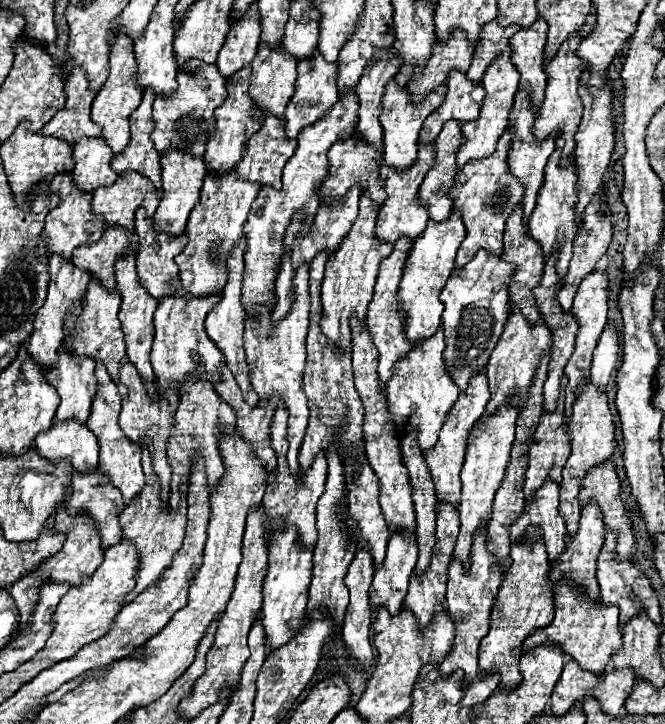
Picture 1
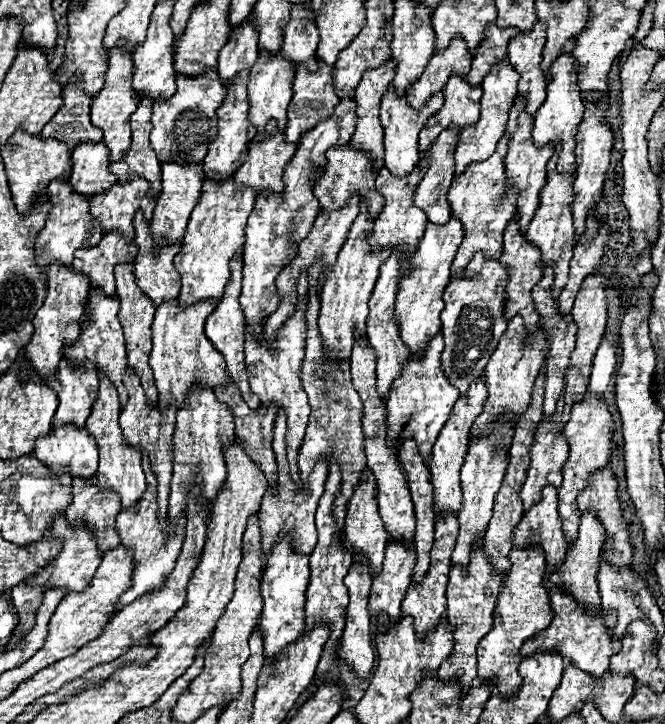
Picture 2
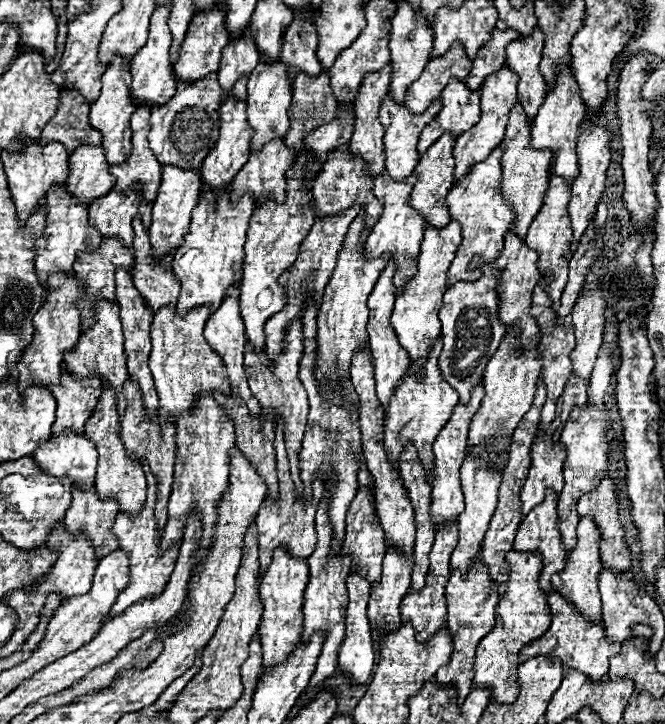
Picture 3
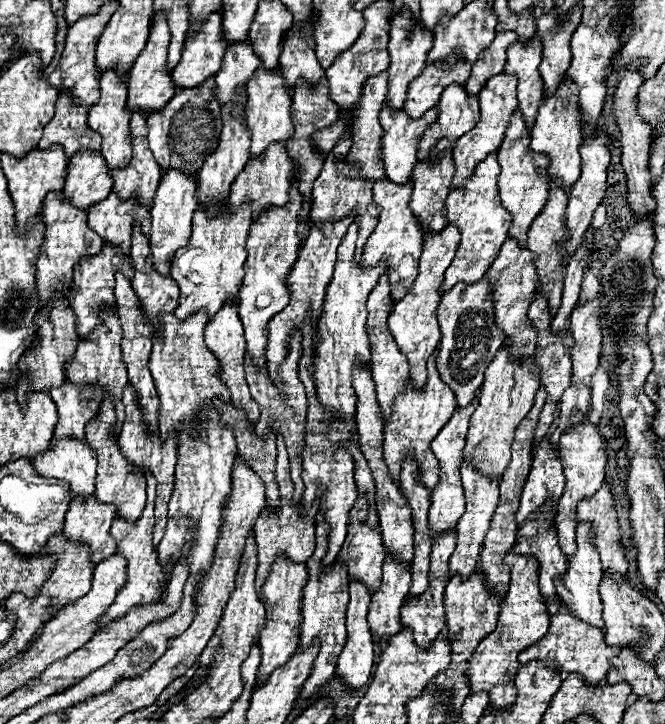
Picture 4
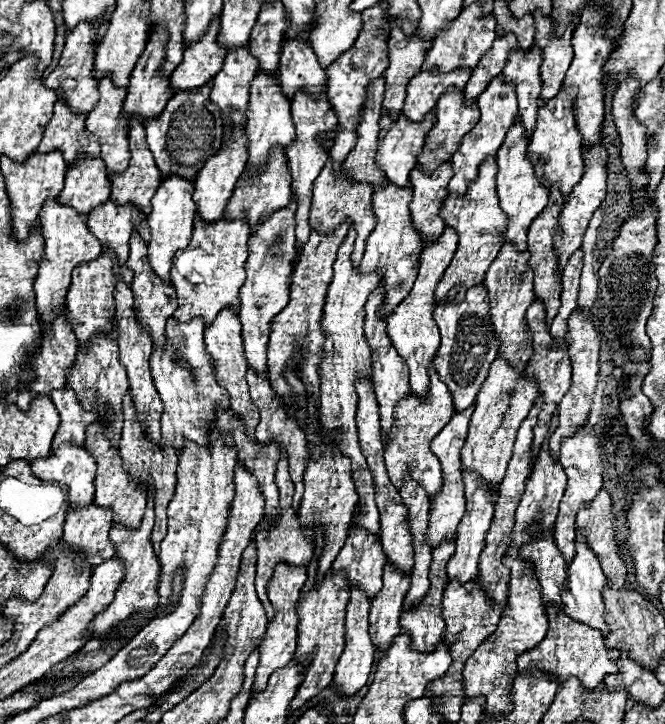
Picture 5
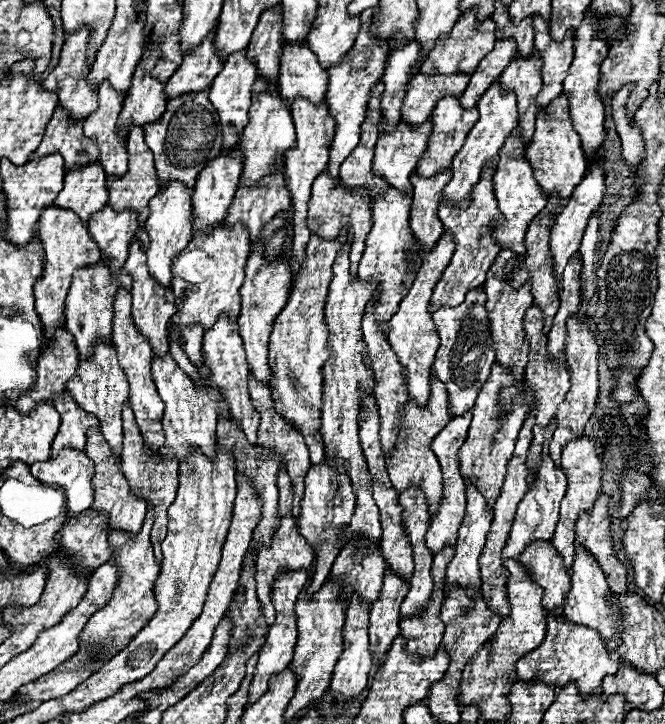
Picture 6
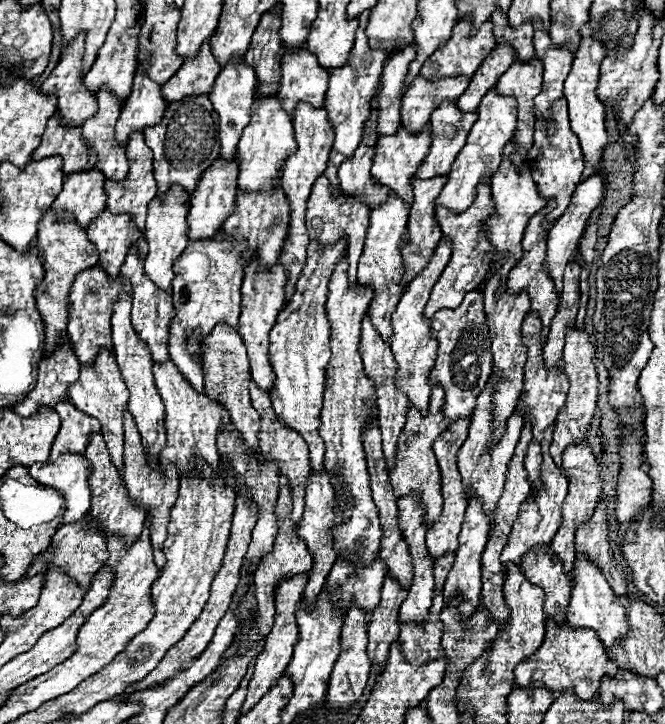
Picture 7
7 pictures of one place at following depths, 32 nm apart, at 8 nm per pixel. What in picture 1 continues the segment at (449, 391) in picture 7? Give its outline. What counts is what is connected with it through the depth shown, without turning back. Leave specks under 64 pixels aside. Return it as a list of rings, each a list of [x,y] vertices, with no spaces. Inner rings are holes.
[[[478,252],[472,262],[468,262],[464,268],[456,268],[450,274],[440,292],[440,300],[444,304],[442,324],[446,334],[446,366],[460,390],[468,386],[468,380],[478,368],[488,364],[490,354],[496,348],[502,326],[510,312],[508,286],[512,276],[514,264],[506,262],[502,256]]]

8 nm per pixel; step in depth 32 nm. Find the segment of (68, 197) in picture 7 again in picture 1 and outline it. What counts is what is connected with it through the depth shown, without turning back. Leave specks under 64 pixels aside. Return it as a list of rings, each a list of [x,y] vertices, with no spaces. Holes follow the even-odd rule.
[[[78,138],[74,144],[74,182],[84,188],[84,192],[114,184],[118,174],[110,166],[112,158],[112,148],[104,138]]]

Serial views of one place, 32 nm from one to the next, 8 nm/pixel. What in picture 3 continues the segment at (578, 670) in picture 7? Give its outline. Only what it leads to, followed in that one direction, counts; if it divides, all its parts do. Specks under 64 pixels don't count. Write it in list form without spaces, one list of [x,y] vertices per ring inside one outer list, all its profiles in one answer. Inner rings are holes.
[[[552,590],[552,594],[548,596],[548,604],[550,604],[550,612],[552,612],[552,624],[544,632],[544,636],[536,638],[534,642],[526,644],[520,650],[520,660],[524,662],[530,656],[556,656],[556,658],[562,660],[562,664],[566,668],[576,668],[576,670],[584,672],[586,676],[590,676],[592,680],[600,680],[608,672],[608,666],[610,666],[608,660],[610,660],[610,656],[614,656],[614,654],[620,652],[620,644],[618,642],[608,642],[604,626],[588,622],[574,608],[574,604],[568,602],[556,590]]]

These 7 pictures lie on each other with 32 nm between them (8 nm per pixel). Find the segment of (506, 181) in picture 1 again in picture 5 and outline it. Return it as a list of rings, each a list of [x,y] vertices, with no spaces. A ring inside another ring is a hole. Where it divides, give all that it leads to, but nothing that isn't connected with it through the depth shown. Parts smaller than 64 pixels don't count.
[[[490,156],[488,160],[484,160],[484,164],[480,164],[478,176],[474,182],[468,184],[466,194],[452,194],[444,200],[442,218],[446,220],[446,226],[452,226],[458,232],[460,240],[458,240],[458,250],[454,254],[454,260],[446,268],[436,288],[438,304],[456,284],[462,284],[462,288],[468,288],[468,286],[476,286],[484,282],[486,270],[490,268],[492,260],[496,258],[496,254],[500,252],[504,244],[502,236],[508,226],[508,216],[500,208],[500,200],[496,194],[496,174],[498,174],[498,164],[496,164],[496,158]]]

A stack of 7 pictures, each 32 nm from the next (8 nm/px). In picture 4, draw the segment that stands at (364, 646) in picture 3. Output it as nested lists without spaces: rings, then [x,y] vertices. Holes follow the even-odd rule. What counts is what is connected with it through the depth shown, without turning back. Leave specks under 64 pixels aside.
[[[350,578],[348,592],[350,592],[350,602],[348,602],[348,610],[346,610],[348,636],[346,636],[346,644],[340,652],[340,658],[338,658],[336,674],[346,682],[348,688],[360,688],[368,682],[368,678],[372,674],[372,666],[374,666],[374,644],[372,644],[370,626],[366,620],[366,612],[368,612],[368,604],[370,604],[370,592],[368,592],[366,584],[356,580],[356,578]]]

